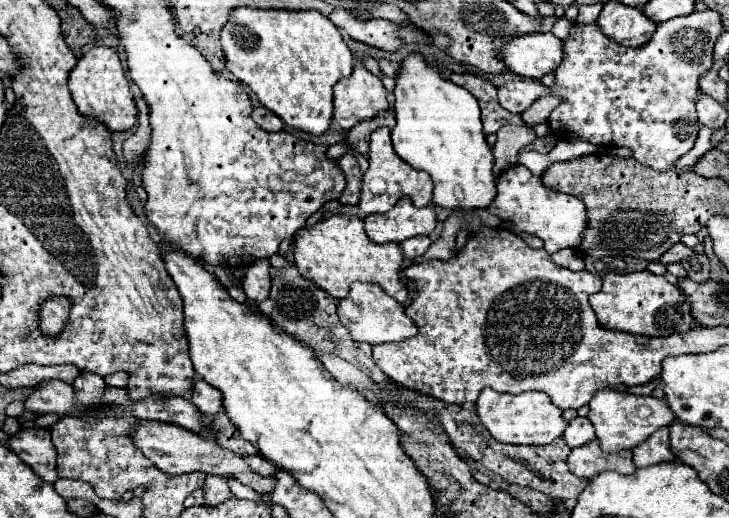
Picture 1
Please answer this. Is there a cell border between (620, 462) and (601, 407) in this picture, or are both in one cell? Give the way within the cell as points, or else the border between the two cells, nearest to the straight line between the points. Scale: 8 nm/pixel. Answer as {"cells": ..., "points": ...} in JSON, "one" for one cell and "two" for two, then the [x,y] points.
{"cells":"two","points":[[596,438],[598,438],[598,441],[600,442],[600,447],[605,451],[605,454],[616,454],[618,451],[621,450],[632,450]]}

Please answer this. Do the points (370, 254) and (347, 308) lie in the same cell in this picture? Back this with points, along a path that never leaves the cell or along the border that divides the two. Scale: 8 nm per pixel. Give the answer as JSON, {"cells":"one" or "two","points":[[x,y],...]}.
{"cells":"two","points":[[339,300],[348,297],[352,283],[366,282],[379,285],[381,290],[384,290],[390,297],[404,304]]}

